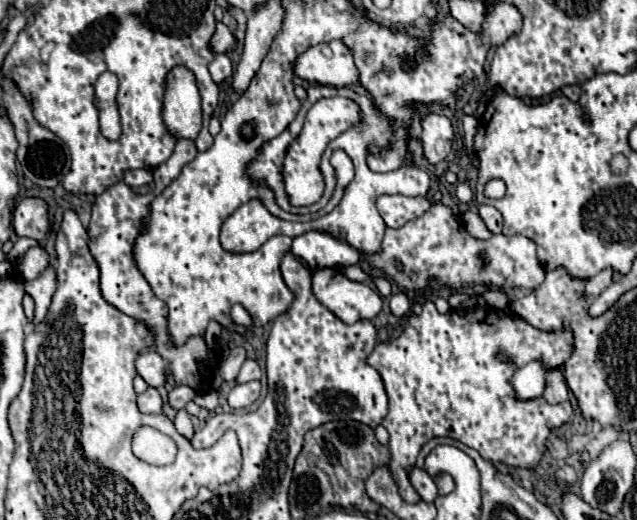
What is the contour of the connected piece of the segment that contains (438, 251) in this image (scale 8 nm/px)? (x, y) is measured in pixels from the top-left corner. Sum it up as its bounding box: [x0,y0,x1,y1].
[367,204,545,292]

